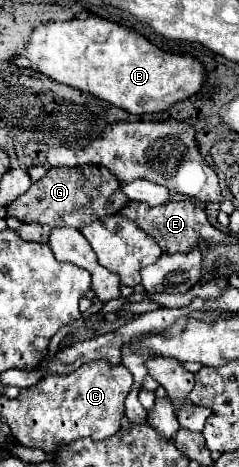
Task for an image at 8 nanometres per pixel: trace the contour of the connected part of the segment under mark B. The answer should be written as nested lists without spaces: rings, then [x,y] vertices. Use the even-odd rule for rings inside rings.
[[[100,16],[38,26],[22,56],[36,62],[36,70],[42,74],[76,86],[130,114],[168,110],[172,104],[198,94],[206,84],[206,70],[192,54],[164,52],[142,34]]]

